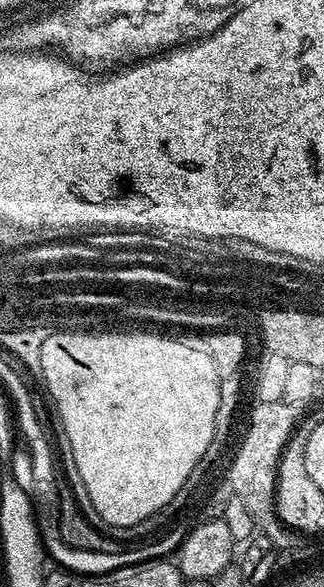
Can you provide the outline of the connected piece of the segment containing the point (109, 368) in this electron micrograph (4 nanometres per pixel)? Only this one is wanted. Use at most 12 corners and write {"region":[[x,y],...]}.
{"region":[[51,331],[38,360],[108,524],[154,516],[215,435],[198,344]]}

